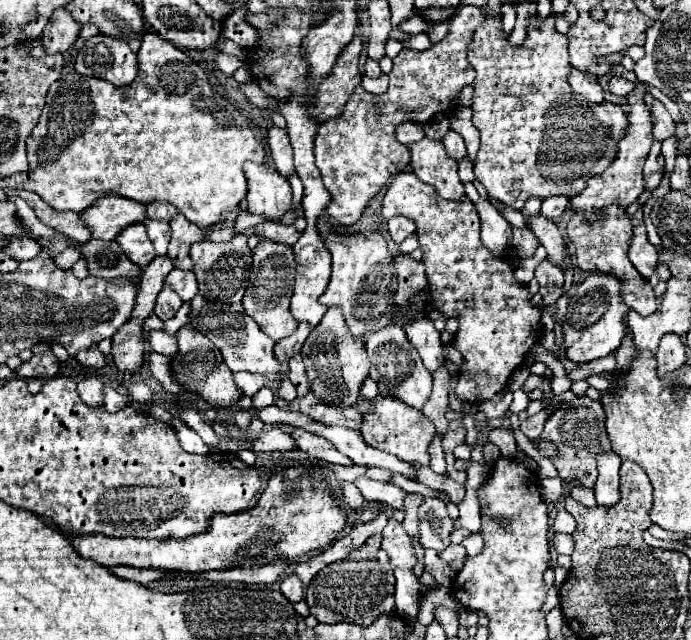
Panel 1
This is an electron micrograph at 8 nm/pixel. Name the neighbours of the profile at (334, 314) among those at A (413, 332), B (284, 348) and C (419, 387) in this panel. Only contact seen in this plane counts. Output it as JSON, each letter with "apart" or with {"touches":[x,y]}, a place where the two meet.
{"A":"apart","B":{"touches":[305,340]},"C":{"touches":[367,354]}}

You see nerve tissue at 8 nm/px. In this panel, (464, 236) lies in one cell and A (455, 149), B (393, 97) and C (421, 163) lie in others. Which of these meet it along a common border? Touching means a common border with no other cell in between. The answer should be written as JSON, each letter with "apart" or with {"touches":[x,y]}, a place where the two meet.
{"A":"apart","B":{"touches":[397,174]},"C":{"touches":[433,187]}}

